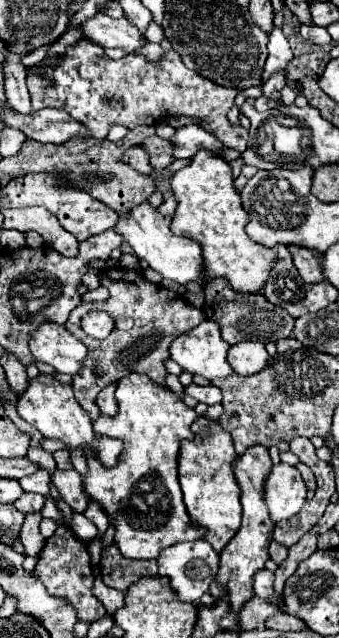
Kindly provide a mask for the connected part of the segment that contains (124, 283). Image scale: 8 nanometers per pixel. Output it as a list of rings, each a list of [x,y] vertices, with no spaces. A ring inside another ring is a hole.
[[[109,268],[101,272],[104,274],[101,274],[99,284],[111,292],[111,298],[107,302],[81,302],[65,322],[65,328],[71,334],[75,334],[89,350],[83,368],[73,376],[73,390],[77,402],[81,404],[81,408],[85,408],[85,412],[89,412],[93,420],[97,410],[95,406],[97,394],[107,384],[117,384],[123,376],[131,374],[133,368],[139,374],[147,374],[159,386],[165,386],[165,376],[167,376],[165,360],[169,360],[169,344],[177,336],[193,330],[197,324],[205,320],[203,312],[191,306],[187,300],[183,300],[183,296],[179,296],[177,292],[167,290],[161,284],[145,282],[145,278],[139,274],[129,274],[137,270]],[[91,310],[103,310],[115,320],[115,328],[105,340],[95,340],[87,336],[79,326],[83,314]]]

